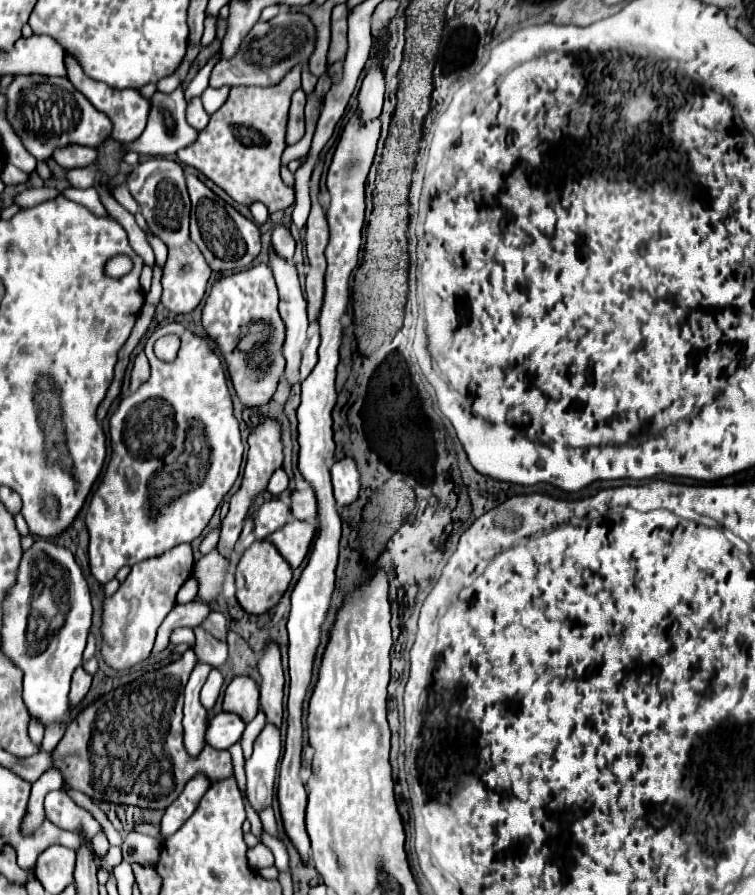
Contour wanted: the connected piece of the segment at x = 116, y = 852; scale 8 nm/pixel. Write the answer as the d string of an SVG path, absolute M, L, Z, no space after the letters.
M111 846L111 848L109 848L109 852L107 852L107 858L105 858L105 860L99 860L99 858L97 858L97 864L99 864L101 868L113 870L113 866L117 866L121 860L123 860L121 848L119 848L119 846Z

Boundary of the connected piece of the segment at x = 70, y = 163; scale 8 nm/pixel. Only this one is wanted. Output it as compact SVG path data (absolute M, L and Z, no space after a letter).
M65 146L55 152L53 160L57 160L63 168L85 168L91 166L97 160L99 152L95 148L87 146Z

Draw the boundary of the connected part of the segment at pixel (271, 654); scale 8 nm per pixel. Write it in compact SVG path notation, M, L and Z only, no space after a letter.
M267 644L261 660L259 660L259 674L261 674L261 708L275 728L281 728L283 720L283 668L277 644Z

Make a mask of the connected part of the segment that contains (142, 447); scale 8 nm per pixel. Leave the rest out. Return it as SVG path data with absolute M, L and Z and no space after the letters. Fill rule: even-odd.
M171 322L149 336L145 354L151 362L151 378L135 394L123 398L109 420L113 454L107 474L93 494L87 510L89 566L91 574L99 582L113 580L125 564L137 564L157 556L159 552L163 554L177 544L193 542L205 530L223 496L235 484L243 458L239 422L233 416L233 398L227 386L227 374L207 338L193 334L179 322ZM165 334L177 334L181 338L181 350L169 364L161 362L153 352L155 340ZM201 426L207 436L209 460L201 460Z

